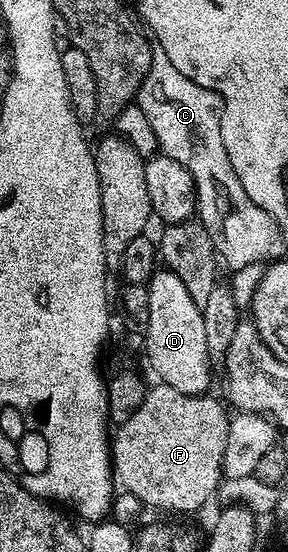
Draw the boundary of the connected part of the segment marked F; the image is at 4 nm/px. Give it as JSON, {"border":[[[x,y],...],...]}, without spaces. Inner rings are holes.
{"border":[[[156,384],[149,389],[138,412],[134,412],[126,424],[115,427],[110,442],[115,481],[119,485],[121,482],[124,485],[121,487],[145,507],[153,506],[156,510],[196,510],[208,501],[213,501],[224,472],[222,456],[226,452],[230,414],[224,411],[223,401],[220,403],[212,397],[208,394],[178,392],[178,388]]]}

